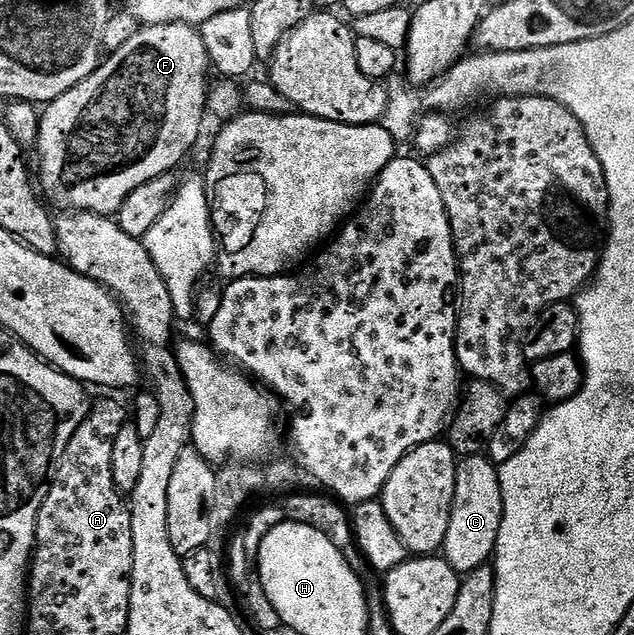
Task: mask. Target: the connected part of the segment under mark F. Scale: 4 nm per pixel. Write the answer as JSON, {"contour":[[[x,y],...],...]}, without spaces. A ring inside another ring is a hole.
{"contour":[[[151,24],[148,26],[138,27],[136,34],[134,34],[132,38],[128,39],[126,44],[124,44],[123,46],[119,46],[119,50],[108,53],[108,55],[106,55],[104,59],[102,59],[101,65],[97,67],[86,80],[84,80],[83,82],[79,82],[71,90],[67,90],[67,94],[63,94],[58,98],[58,100],[52,100],[50,104],[44,105],[43,111],[41,112],[39,138],[37,139],[37,143],[35,145],[37,156],[39,159],[41,159],[41,184],[39,180],[40,195],[44,197],[44,199],[48,201],[48,203],[52,205],[54,209],[56,209],[55,207],[61,208],[57,210],[68,210],[71,212],[93,212],[94,214],[96,214],[96,216],[112,217],[119,211],[119,209],[121,209],[121,207],[123,206],[123,202],[131,194],[131,190],[139,190],[139,186],[143,186],[143,182],[151,182],[151,178],[159,178],[160,176],[172,173],[174,171],[173,167],[175,167],[176,164],[179,163],[180,160],[183,159],[184,156],[187,155],[188,152],[196,146],[197,139],[199,139],[201,136],[201,123],[203,123],[204,120],[207,120],[207,83],[205,84],[205,71],[208,73],[210,71],[210,68],[211,65],[209,63],[209,55],[207,54],[207,46],[203,46],[203,38],[201,37],[201,33],[196,27],[194,27],[194,25]]]}

